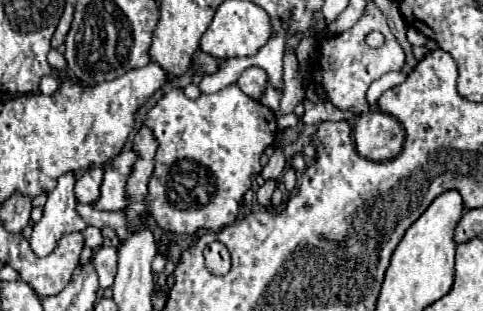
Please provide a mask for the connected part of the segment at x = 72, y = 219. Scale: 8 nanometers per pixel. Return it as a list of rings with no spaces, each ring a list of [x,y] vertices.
[[[67,173],[59,179],[57,187],[49,193],[43,207],[43,219],[33,225],[29,245],[37,257],[45,257],[55,249],[59,239],[73,231],[83,231],[87,223],[75,211],[75,175]]]

